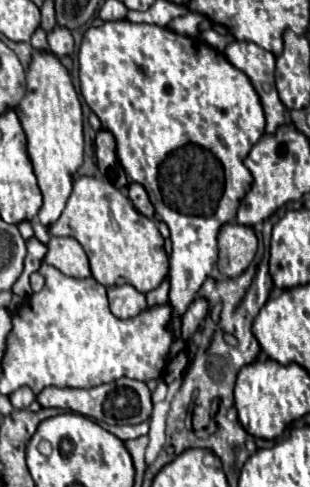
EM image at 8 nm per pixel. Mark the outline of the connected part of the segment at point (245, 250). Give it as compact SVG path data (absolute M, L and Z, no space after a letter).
M228 222L218 234L218 270L228 276L240 276L256 254L258 238L250 226Z

